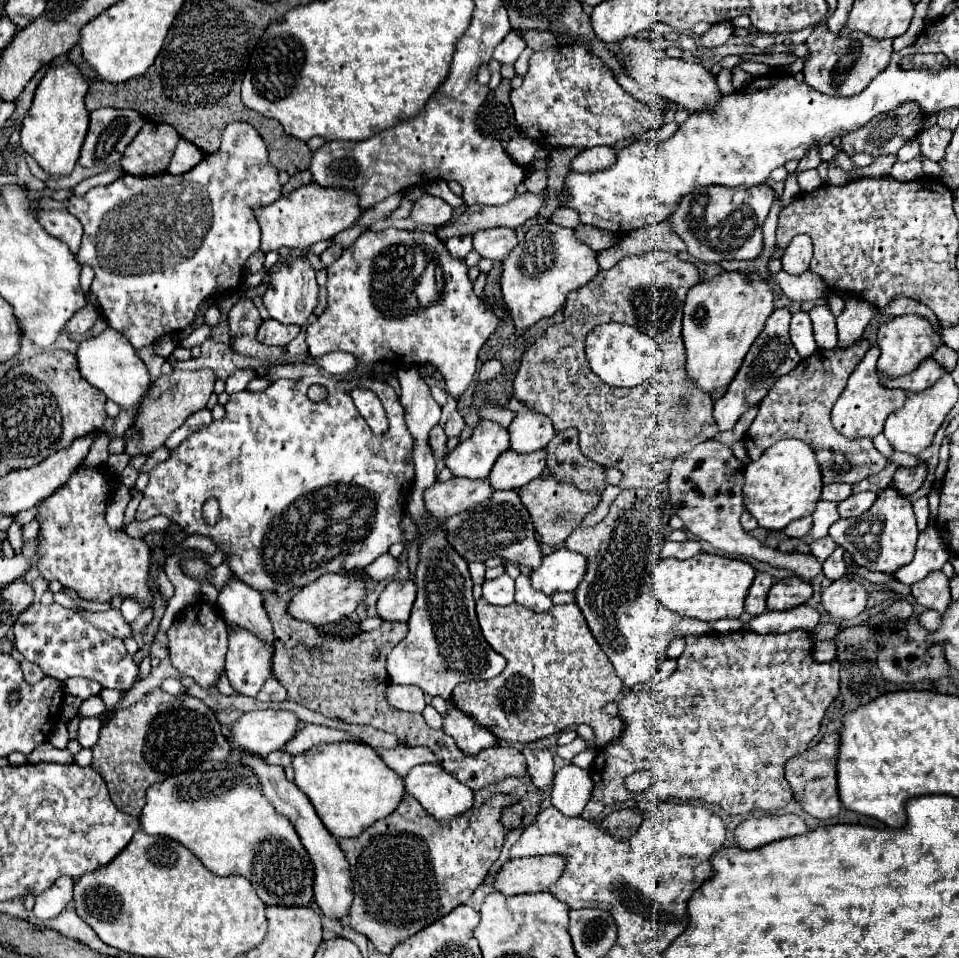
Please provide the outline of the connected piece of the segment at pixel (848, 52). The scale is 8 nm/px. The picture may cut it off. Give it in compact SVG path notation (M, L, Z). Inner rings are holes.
M826 26L816 28L806 46L810 48L810 58L804 66L804 80L812 88L826 92L830 96L854 96L862 92L880 72L884 72L890 64L892 56L892 40L874 40L870 36L862 36L862 32L850 32L848 36L834 36Z

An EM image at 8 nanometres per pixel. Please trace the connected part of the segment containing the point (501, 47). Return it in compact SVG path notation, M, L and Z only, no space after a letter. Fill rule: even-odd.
M510 30L506 38L496 46L494 60L498 60L500 64L514 64L524 48L526 48L526 42L522 34L518 30Z

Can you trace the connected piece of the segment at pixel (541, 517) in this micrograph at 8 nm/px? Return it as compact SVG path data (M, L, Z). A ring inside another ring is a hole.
M540 476L532 480L530 484L522 486L518 490L522 504L528 508L536 532L542 536L546 544L562 544L568 534L582 522L582 518L600 502L600 498L592 492L580 492L572 484L560 484L552 476ZM564 518L564 520L562 520Z

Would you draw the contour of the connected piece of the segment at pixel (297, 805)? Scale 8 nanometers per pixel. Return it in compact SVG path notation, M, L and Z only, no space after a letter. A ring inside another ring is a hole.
M236 752L240 762L244 766L248 766L260 782L262 794L272 802L272 806L276 808L276 812L284 814L288 820L292 820L292 826L296 828L310 860L314 866L314 900L320 906L320 910L330 916L330 918L344 918L350 904L352 904L352 878L350 878L350 870L348 870L348 860L344 856L344 852L340 850L336 838L324 828L324 824L320 822L314 806L310 804L310 800L306 798L306 794L300 792L300 788L294 782L288 782L284 776L284 770L278 766L270 766L266 764L266 760L262 756L250 756L250 752Z

